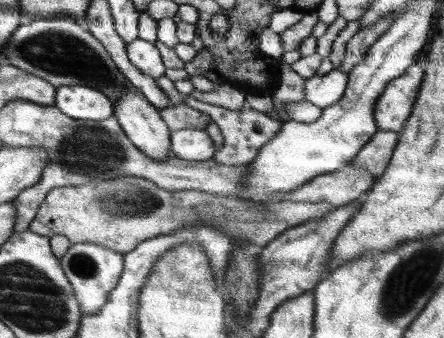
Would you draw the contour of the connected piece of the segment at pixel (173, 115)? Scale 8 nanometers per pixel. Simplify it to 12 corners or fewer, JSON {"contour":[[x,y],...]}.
{"contour":[[168,105],[159,113],[171,133],[206,130],[212,121],[197,105]]}

